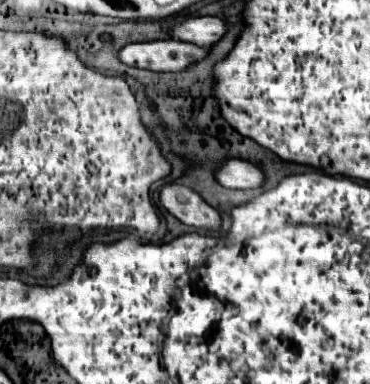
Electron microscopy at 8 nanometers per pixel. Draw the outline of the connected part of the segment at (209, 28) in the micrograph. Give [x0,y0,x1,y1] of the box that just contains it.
[171,16,227,46]

